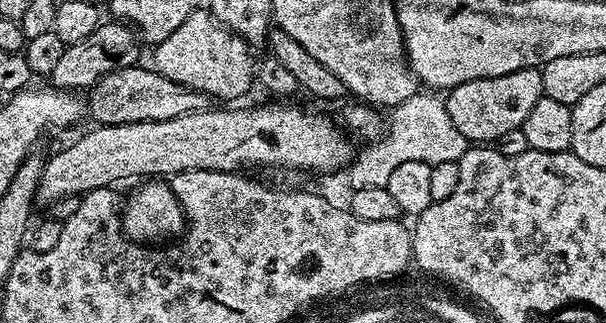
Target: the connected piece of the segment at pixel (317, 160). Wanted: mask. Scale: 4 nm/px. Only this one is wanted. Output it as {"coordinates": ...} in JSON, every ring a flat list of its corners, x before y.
{"coordinates":[[279,102,272,104,275,104,272,108,219,106,216,112,190,112,181,118,169,118,169,122,92,127,92,132,73,141,64,152,46,157,38,203,46,206,67,196,82,198,87,192,110,188,130,176,170,178,176,172,193,170,238,173,258,164,267,168,292,168,295,172,335,172,351,164,357,152,356,146,351,145,352,137,329,117,303,108,282,108]]}

